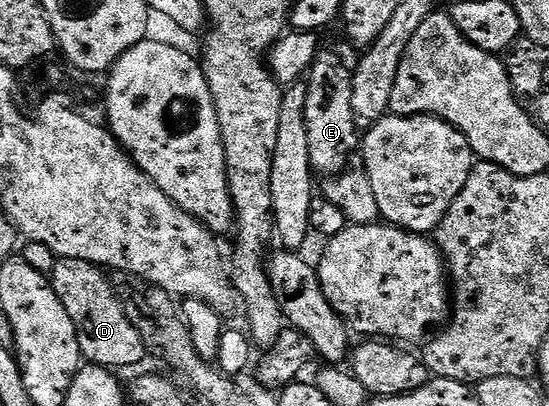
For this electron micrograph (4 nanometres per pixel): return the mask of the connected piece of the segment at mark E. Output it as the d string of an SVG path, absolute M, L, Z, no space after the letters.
M321 49L318 50L316 59L307 73L308 79L305 85L307 88L305 119L309 133L310 163L314 172L320 176L341 175L348 170L351 154L353 156L356 154L361 140L352 70L337 54Z

